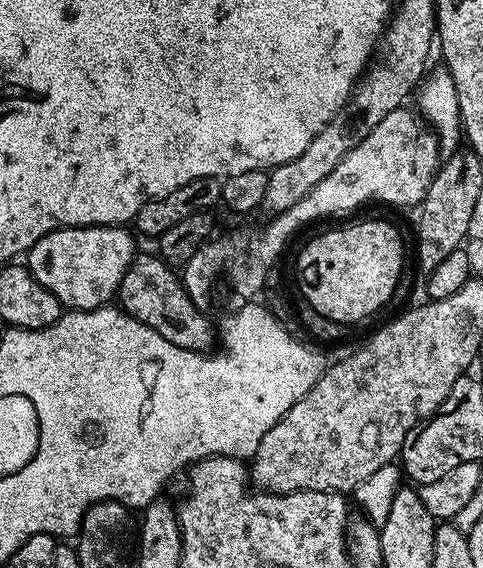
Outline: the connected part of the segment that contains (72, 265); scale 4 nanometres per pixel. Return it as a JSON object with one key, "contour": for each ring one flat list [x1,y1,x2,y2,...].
{"contour":[[58,227,51,231,49,235,43,235,28,252,26,252,26,266,31,271,33,277,37,279,50,293,54,293,54,297,58,297,58,301,65,308,75,309,78,311,92,311,95,307,105,306,106,299,96,295,96,291,92,288,92,275,100,275,100,279,104,283,119,284,119,281,125,273,128,272,130,262,130,254,124,247,112,247,108,251,108,259,95,259,88,252,88,235,90,235,87,227]]}

